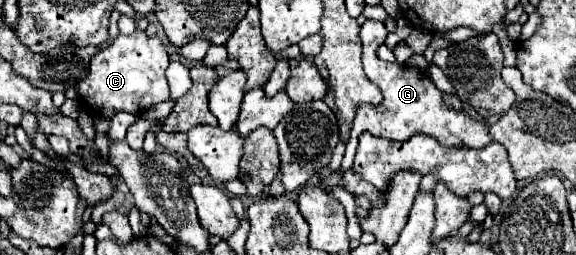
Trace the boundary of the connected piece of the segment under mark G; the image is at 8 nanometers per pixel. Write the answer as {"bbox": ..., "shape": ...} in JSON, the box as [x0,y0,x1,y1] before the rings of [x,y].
{"bbox":[348,20,494,148],"shape":[[[366,20],[361,26],[364,72],[382,90],[384,102],[376,108],[362,106],[356,112],[356,120],[348,144],[356,146],[358,136],[364,132],[388,140],[398,140],[398,142],[410,140],[414,134],[426,134],[432,136],[438,144],[444,144],[448,148],[484,148],[492,144],[494,140],[492,136],[488,136],[488,122],[484,122],[482,118],[470,118],[466,112],[456,112],[454,108],[448,108],[448,104],[444,104],[444,94],[434,86],[434,82],[426,72],[418,72],[396,62],[390,64],[376,56],[376,48],[384,43],[387,35],[388,30],[382,22]]]}

